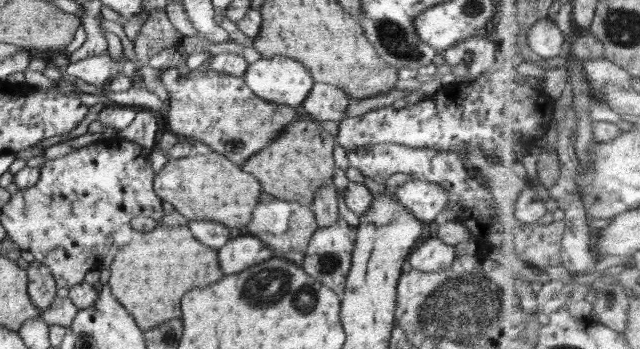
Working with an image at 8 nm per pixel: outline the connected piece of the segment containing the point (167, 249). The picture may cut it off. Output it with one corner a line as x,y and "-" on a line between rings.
163,224
150,232
133,231
131,241
117,251
111,263
111,292
144,332
181,317
181,297
189,289
224,277
217,263
218,251
201,245
187,227

